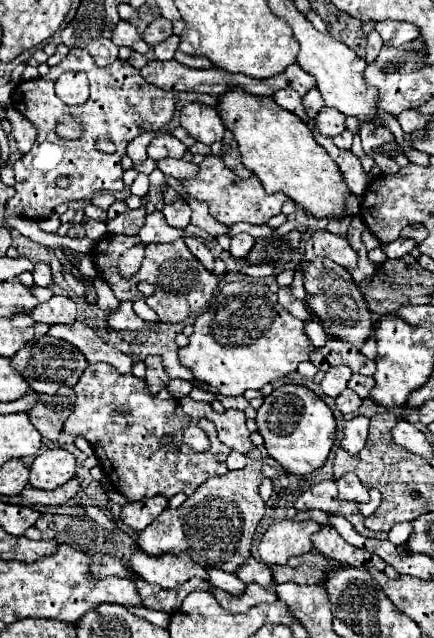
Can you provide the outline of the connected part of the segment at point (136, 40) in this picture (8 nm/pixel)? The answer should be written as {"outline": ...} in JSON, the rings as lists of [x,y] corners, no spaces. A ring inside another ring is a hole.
{"outline":[[[121,20],[121,22],[115,26],[111,40],[113,40],[117,46],[127,46],[127,48],[139,52],[139,54],[145,54],[145,52],[149,50],[149,46],[141,40],[137,28],[135,28],[133,24],[125,22],[125,20]]]}

